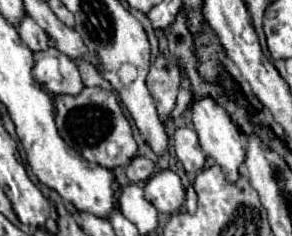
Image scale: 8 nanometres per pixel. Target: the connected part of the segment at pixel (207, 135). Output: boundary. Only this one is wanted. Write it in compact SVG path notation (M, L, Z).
M211 96L193 98L193 102L191 102L191 122L193 122L193 128L199 136L203 152L207 156L211 156L221 166L221 170L223 170L223 174L227 176L229 182L235 182L239 178L239 166L243 164L243 158L245 158L245 142L243 142L239 128L233 124L229 114L225 112L225 108L219 106Z

